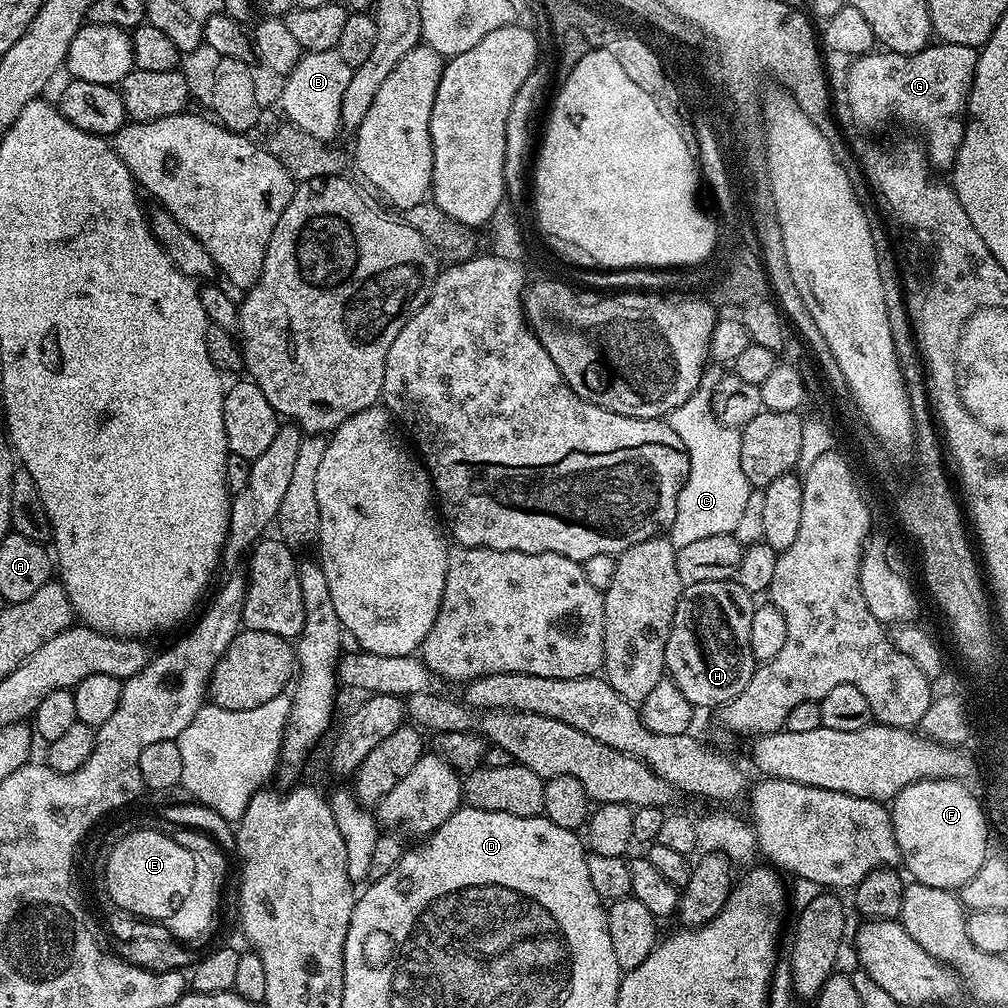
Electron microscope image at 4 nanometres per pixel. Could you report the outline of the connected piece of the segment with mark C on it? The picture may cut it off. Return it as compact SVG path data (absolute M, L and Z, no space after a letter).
M705 367L694 394L666 417L666 423L682 438L684 449L688 451L688 477L678 494L676 517L670 529L670 539L676 549L702 538L735 533L748 512L748 499L754 495L746 474L742 474L740 432L718 422L712 412L712 391L718 386L721 375L719 367Z

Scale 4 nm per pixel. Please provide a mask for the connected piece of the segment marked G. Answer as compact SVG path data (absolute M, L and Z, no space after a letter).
M943 42L929 43L928 47L924 48L920 52L914 53L912 56L904 56L901 52L889 52L887 50L873 50L866 56L857 56L851 61L852 64L848 68L848 77L844 80L844 88L848 91L848 104L852 107L852 112L865 124L868 128L876 128L879 124L884 123L890 119L891 116L896 116L900 112L900 116L908 124L917 124L918 127L924 131L924 140L928 143L926 146L926 155L933 165L944 164L944 166L950 166L956 161L956 155L960 149L960 143L964 137L964 125L966 123L966 117L968 115L968 95L972 89L972 83L974 82L974 74L976 73L976 57L978 55L977 49L970 46L958 46L957 44L945 44Z

